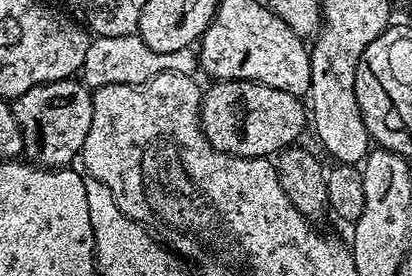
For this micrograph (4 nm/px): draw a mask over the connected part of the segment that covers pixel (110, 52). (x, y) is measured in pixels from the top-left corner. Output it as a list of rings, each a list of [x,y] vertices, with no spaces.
[[[134,33],[123,37],[92,38],[80,69],[82,82],[90,90],[97,90],[111,84],[145,84],[160,73],[182,73],[194,76],[199,69],[198,54],[190,47],[177,49],[172,53],[155,53],[148,49],[141,36]]]

